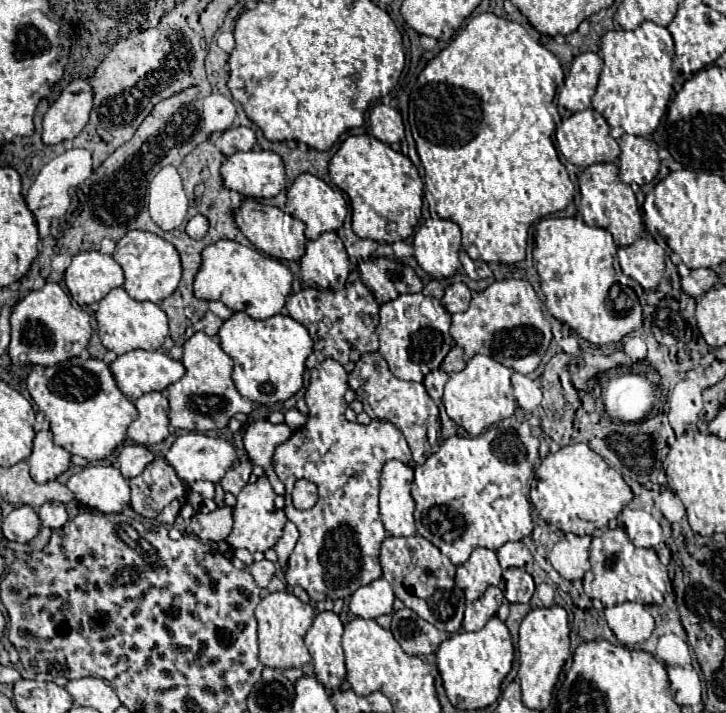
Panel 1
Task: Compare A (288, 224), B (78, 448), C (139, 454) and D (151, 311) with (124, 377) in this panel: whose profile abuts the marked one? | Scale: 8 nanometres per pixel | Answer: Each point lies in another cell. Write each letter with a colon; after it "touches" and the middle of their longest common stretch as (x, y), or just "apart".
A: apart
B: touches (118, 385)
C: apart
D: touches (138, 348)

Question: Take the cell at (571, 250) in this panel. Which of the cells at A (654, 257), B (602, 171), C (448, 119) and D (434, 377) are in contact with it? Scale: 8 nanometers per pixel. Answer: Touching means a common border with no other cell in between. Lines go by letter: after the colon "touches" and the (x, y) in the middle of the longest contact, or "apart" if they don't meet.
A: touches (617, 254)
B: touches (599, 226)
C: touches (537, 221)
D: apart

